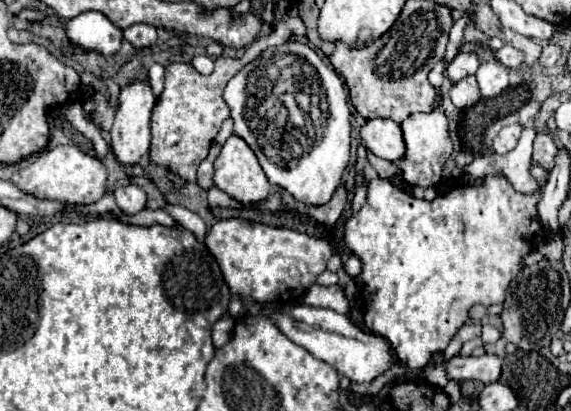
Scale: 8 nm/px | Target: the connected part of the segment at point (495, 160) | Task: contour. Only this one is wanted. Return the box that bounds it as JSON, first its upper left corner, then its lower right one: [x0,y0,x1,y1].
[463,125,537,193]

